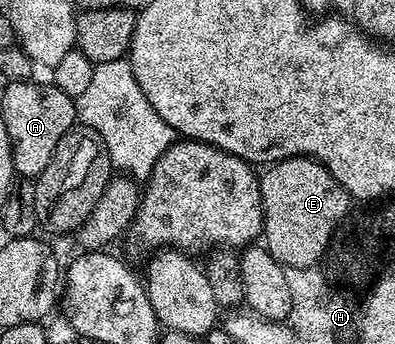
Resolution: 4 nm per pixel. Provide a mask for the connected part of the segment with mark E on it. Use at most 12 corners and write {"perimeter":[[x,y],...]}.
{"perimeter":[[318,160],[261,172],[264,246],[301,269],[352,196]]}

